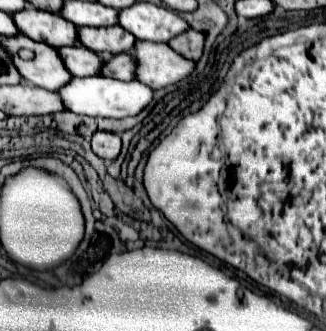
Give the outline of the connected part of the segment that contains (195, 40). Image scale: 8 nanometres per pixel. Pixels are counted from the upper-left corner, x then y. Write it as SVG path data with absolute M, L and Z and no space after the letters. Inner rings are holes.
M190 29L188 33L182 33L178 37L174 37L168 43L176 53L180 53L182 57L188 57L192 61L198 61L202 57L202 47L204 47L204 35L196 29Z

